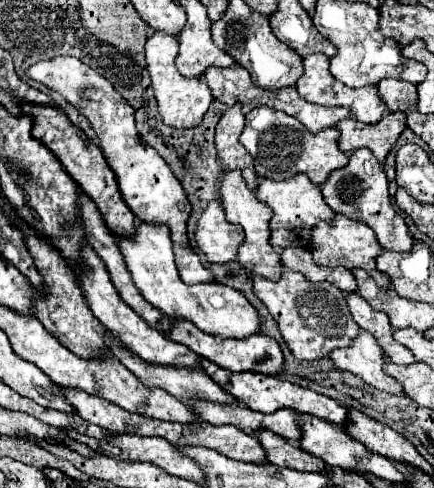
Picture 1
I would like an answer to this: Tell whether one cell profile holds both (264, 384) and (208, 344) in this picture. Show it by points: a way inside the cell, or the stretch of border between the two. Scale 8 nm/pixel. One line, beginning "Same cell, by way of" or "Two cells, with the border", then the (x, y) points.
Two cells, with the border (203, 359), (212, 361), (212, 363), (216, 363), (216, 365), (230, 371), (255, 371), (256, 373), (276, 376)

